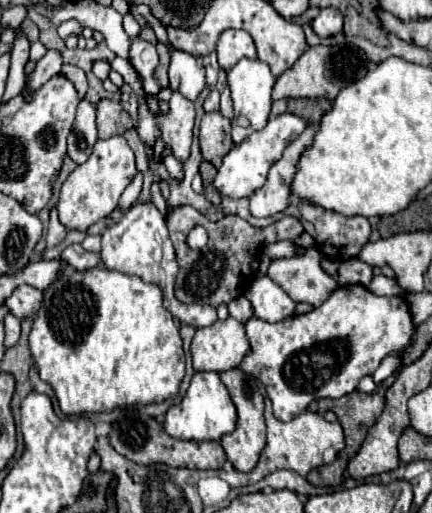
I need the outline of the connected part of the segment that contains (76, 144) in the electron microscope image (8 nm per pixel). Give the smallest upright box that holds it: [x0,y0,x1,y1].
[68,98,98,164]

